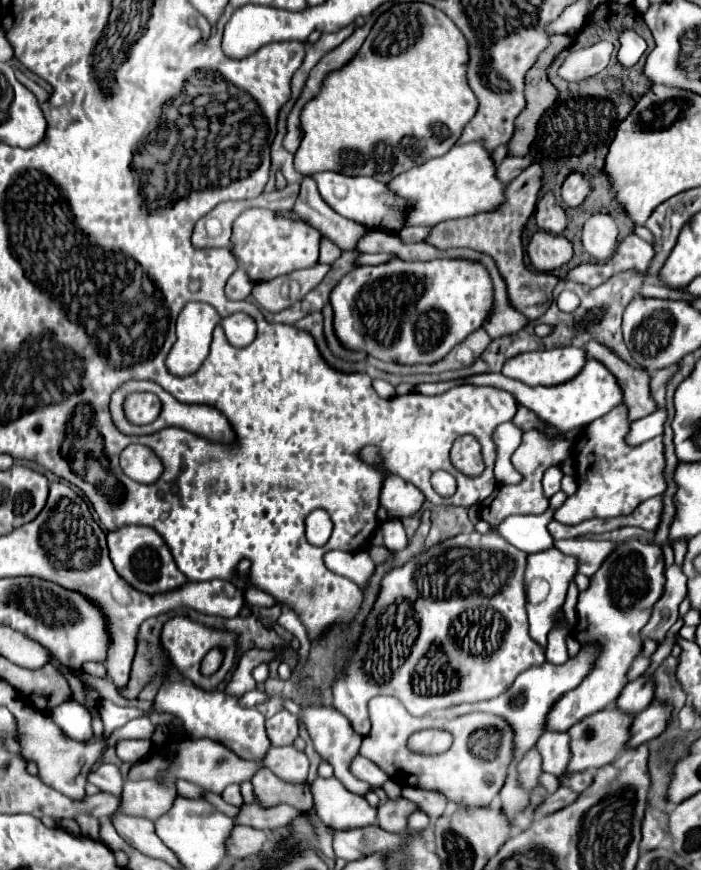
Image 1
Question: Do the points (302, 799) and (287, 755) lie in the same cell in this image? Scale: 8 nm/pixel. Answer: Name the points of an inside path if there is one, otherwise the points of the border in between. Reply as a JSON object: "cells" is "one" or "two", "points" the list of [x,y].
{"cells":"two","points":[[265,764],[280,780],[283,780],[283,783],[307,783]]}

